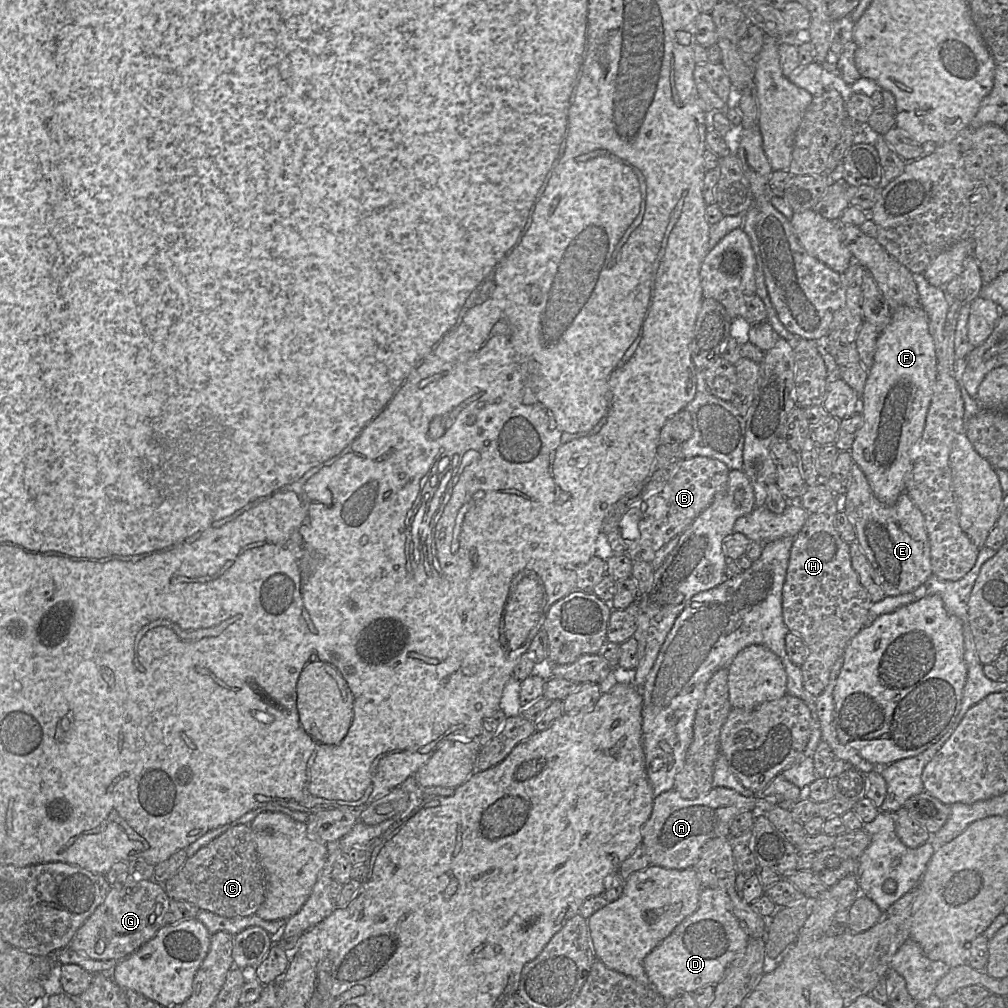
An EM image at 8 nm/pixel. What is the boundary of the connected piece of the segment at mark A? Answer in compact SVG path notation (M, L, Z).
M713 787L696 799L685 799L672 789L654 799L651 815L641 829L642 845L650 865L678 870L692 868L709 840L730 836L730 825L735 816L746 811L768 813L777 805L775 798L745 797L727 787Z

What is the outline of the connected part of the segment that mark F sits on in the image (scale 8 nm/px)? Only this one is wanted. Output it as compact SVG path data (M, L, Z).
M901 306L895 309L892 314L890 323L880 332L876 342L874 363L868 371L868 378L860 400L860 413L863 416L863 425L856 433L856 438L852 444L851 449L849 450L854 463L858 464L865 474L875 497L886 505L894 505L897 502L899 496L906 491L907 481L909 479L909 475L912 471L914 463L910 458L910 450L916 443L919 442L924 430L926 415L928 413L928 409L934 393L934 387L936 384L937 364L938 361L936 357L935 344L933 337L929 332L928 316L926 315L923 308Z

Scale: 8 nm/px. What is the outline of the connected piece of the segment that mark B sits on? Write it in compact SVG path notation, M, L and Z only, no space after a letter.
M703 456L683 459L671 470L675 477L665 483L663 489L646 502L634 501L625 511L617 532L626 545L626 555L631 561L651 563L658 550L676 535L680 535L714 500L716 494L726 487L730 469L723 462Z

